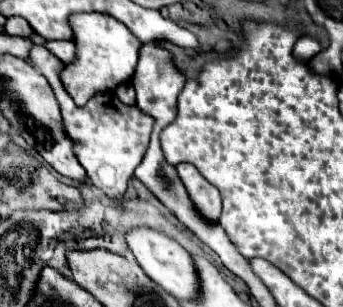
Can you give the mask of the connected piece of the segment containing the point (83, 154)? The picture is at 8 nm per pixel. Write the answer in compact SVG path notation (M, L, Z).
M34 46L34 52L30 52L30 62L42 76L46 76L56 94L56 100L62 108L64 130L76 144L74 152L78 162L84 166L88 180L104 190L108 198L122 200L128 188L128 180L132 178L136 166L142 162L148 150L154 118L150 114L144 114L138 106L124 104L114 90L98 92L86 102L86 106L76 106L60 80L60 74L64 70L64 62L60 58L56 58L46 46Z

